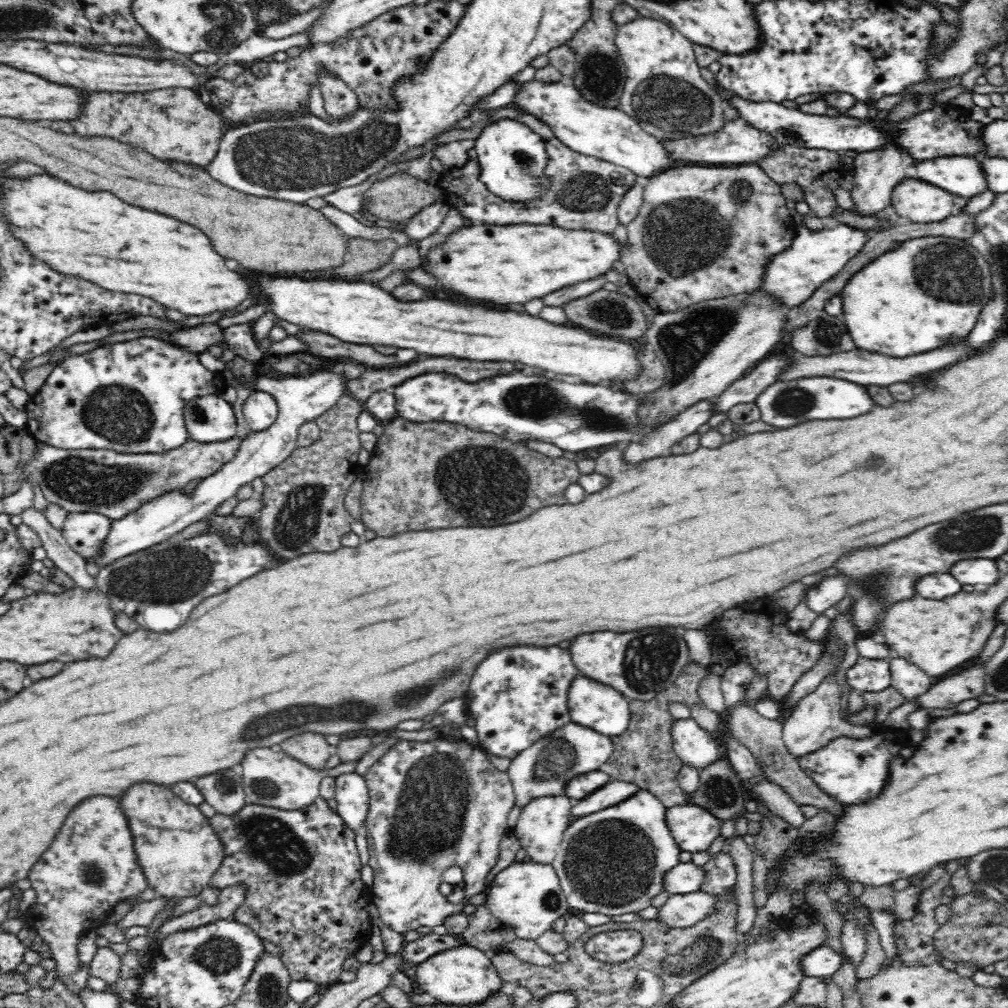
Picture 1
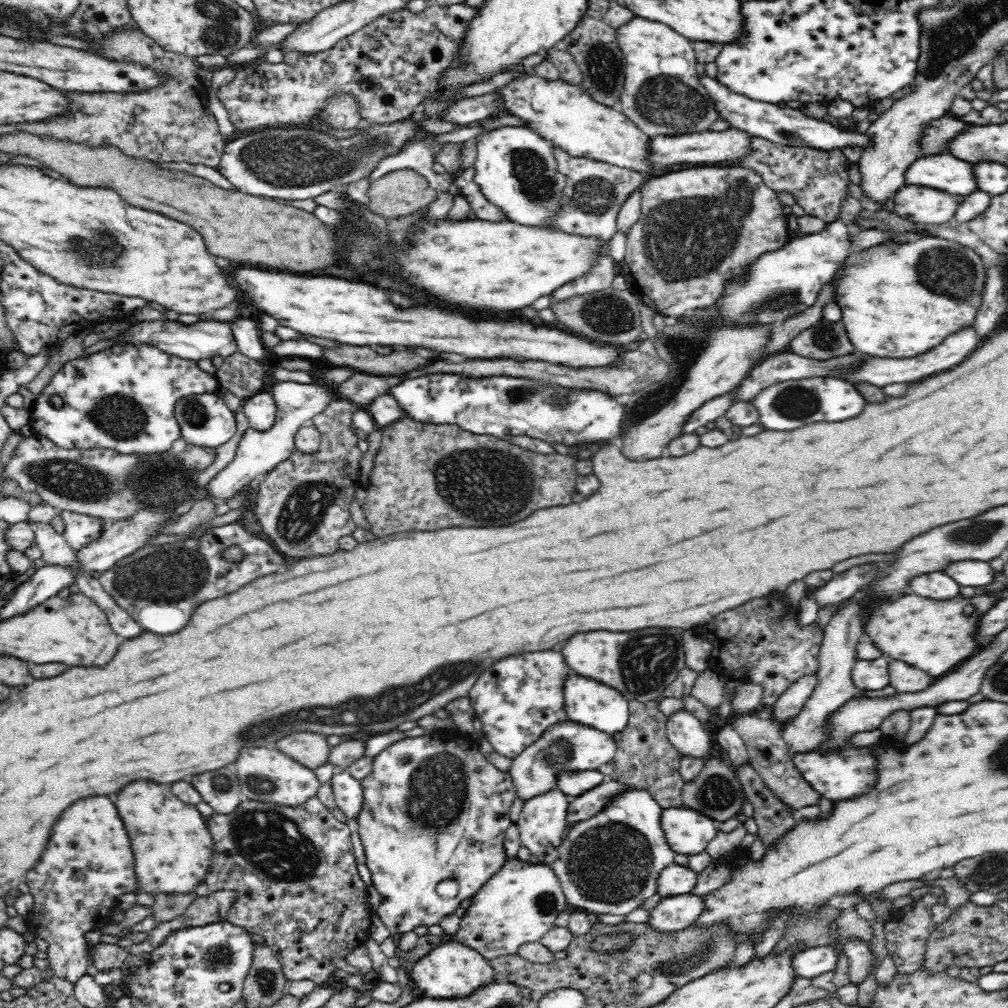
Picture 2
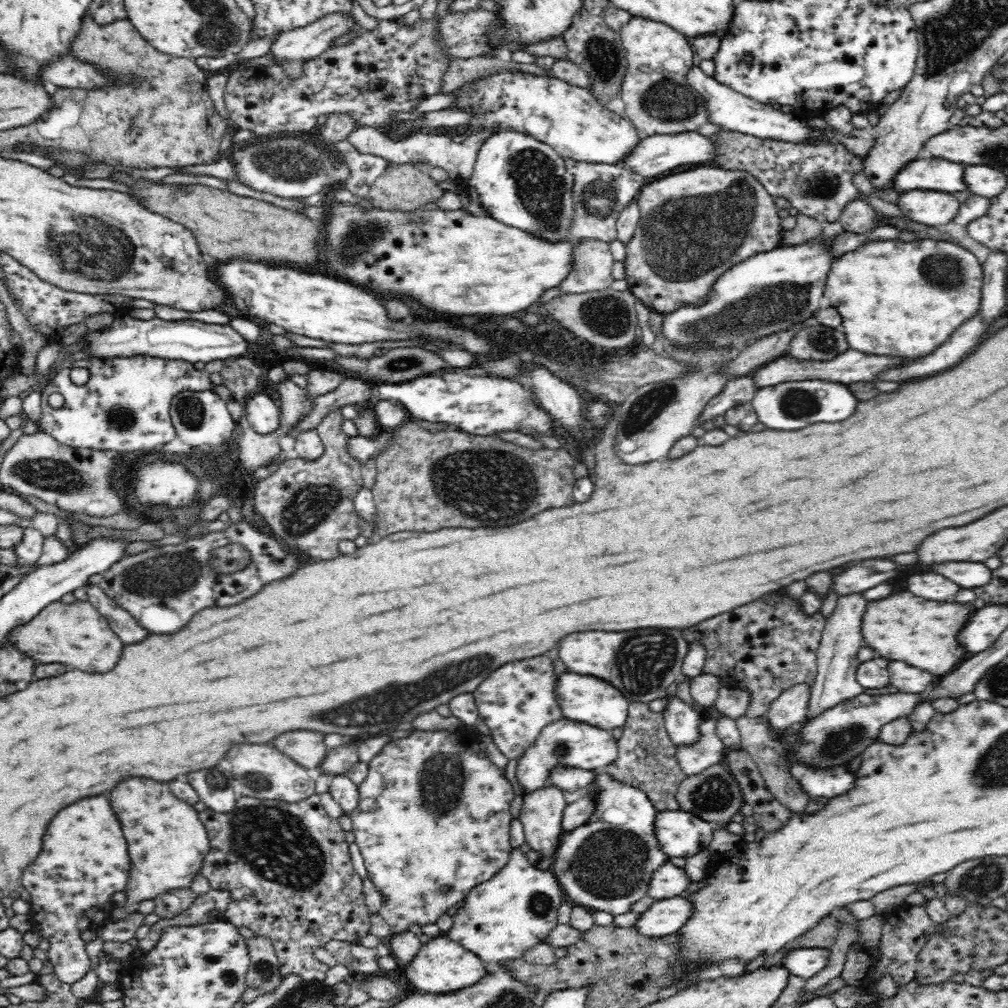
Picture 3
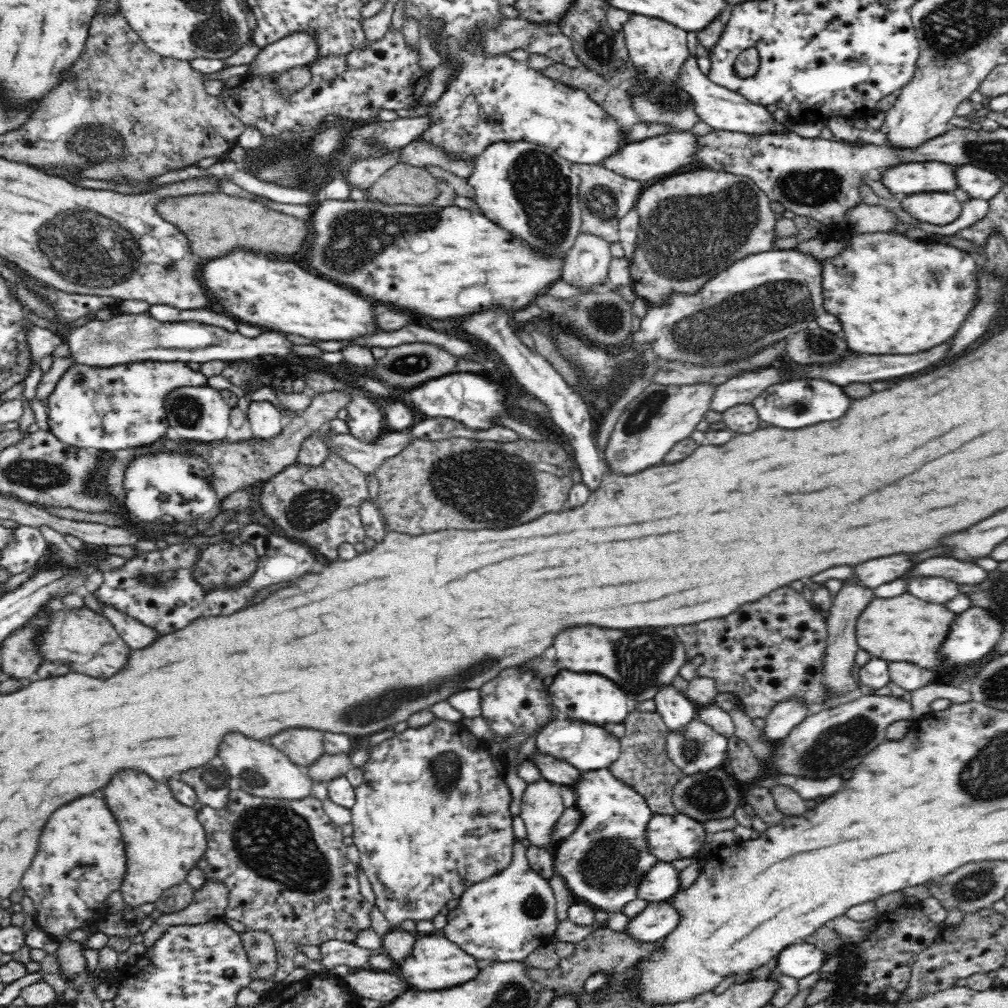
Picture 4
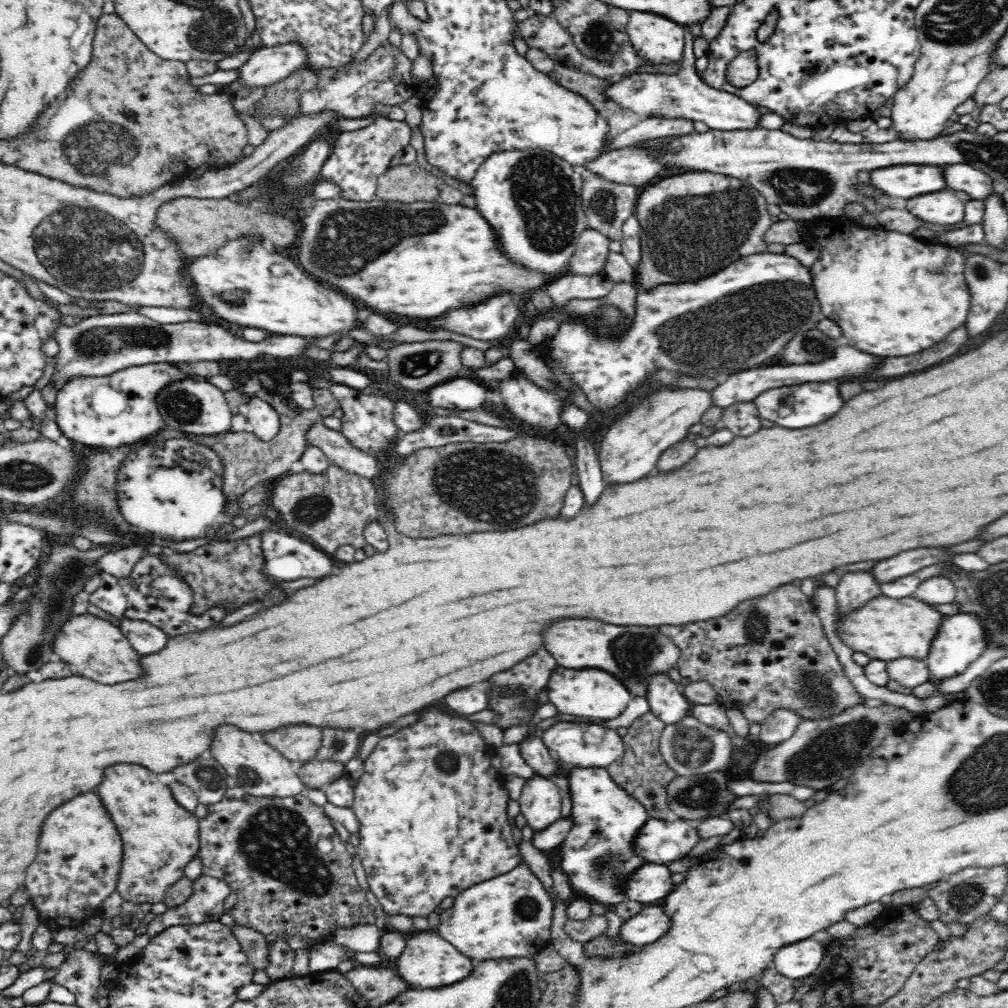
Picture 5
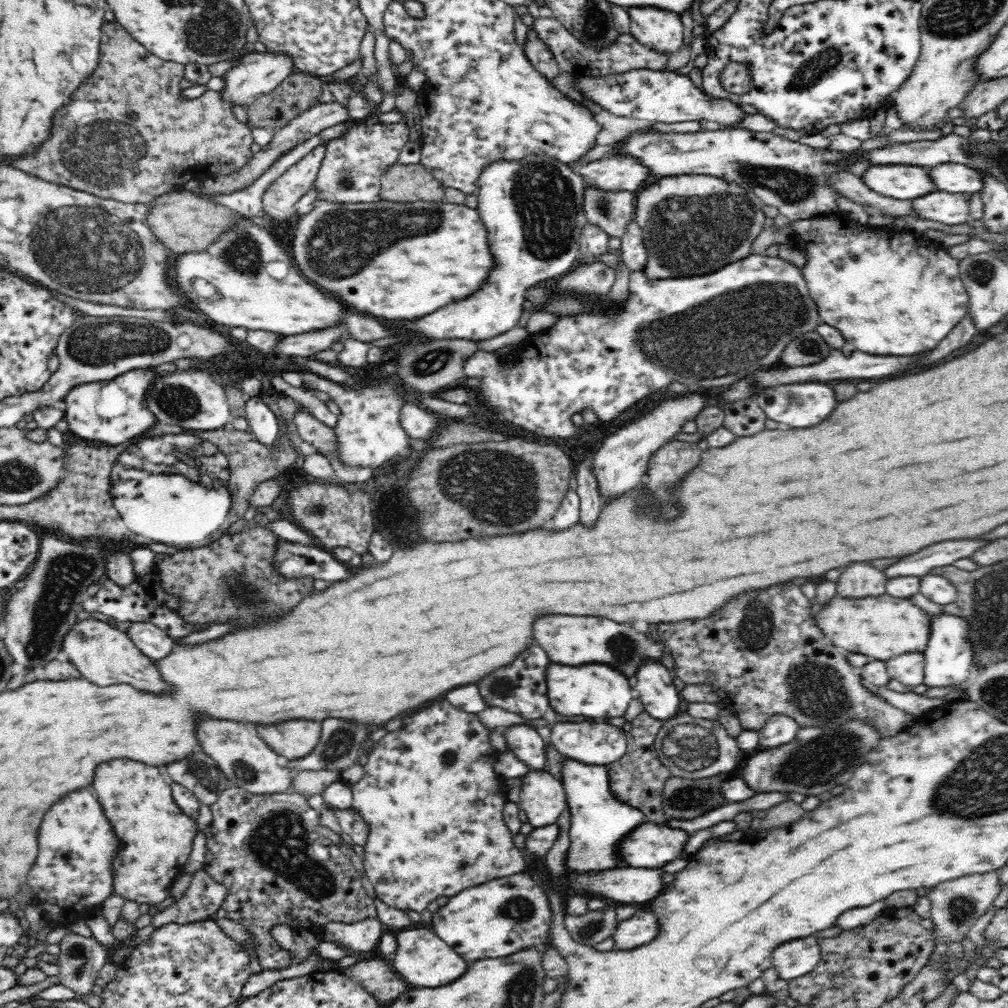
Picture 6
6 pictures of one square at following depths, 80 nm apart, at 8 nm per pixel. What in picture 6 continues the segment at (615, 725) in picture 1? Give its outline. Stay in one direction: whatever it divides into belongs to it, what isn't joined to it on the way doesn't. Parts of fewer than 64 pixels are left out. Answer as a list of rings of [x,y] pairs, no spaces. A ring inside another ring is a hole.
[[[551,663],[545,672],[550,711],[562,716],[582,715],[585,718],[624,716],[635,699],[631,680],[621,671],[604,663],[567,666]]]

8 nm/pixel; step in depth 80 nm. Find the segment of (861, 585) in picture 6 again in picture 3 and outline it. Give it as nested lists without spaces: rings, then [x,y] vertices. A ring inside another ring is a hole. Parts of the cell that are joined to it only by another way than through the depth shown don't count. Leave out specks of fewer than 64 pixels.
[[[862,592],[839,595],[833,612],[826,620],[822,644],[818,648],[816,684],[811,690],[807,718],[814,718],[824,710],[865,693],[857,682],[856,671],[860,664],[858,652],[863,648],[861,623],[868,603]]]

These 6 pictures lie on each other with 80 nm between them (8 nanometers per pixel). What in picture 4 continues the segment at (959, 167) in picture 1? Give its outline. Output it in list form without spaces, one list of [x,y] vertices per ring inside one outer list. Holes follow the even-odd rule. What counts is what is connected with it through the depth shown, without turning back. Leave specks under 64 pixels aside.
[[[914,162],[885,169],[879,181],[892,194],[913,195],[921,192],[950,192],[956,185],[956,166],[943,162]]]

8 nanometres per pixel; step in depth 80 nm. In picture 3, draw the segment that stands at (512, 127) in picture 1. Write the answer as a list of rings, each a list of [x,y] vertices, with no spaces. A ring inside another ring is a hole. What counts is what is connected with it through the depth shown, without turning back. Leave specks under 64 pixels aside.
[[[518,131],[490,135],[482,143],[468,185],[476,189],[484,213],[506,226],[534,232],[550,242],[570,241],[576,218],[574,180],[566,171],[566,160],[550,146]]]

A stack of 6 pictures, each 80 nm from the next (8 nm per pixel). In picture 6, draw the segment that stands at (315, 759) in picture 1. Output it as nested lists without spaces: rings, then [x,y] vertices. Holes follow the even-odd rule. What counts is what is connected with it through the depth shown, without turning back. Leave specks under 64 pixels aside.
[[[288,720],[280,724],[256,724],[257,735],[271,750],[293,760],[307,756],[318,744],[320,724],[314,720]]]

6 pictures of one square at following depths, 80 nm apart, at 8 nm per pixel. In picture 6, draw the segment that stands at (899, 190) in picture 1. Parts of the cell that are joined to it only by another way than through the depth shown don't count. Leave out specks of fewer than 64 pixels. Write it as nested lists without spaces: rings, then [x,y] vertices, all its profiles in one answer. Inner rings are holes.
[[[934,191],[912,202],[922,219],[942,224],[964,224],[970,220],[970,204],[962,193]]]

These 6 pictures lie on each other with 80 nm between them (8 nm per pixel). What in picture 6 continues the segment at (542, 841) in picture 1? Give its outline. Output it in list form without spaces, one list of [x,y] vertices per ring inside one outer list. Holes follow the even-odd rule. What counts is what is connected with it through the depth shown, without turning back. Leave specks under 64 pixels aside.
[[[528,771],[522,778],[520,802],[518,806],[526,812],[527,820],[533,827],[545,827],[554,824],[567,807],[564,787],[552,773],[548,771]]]

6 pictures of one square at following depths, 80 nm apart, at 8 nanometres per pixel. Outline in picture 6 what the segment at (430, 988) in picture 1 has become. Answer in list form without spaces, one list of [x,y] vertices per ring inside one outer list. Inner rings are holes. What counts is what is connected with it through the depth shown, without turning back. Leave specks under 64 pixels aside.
[[[419,926],[403,929],[395,933],[394,937],[396,937],[398,946],[396,946],[396,952],[389,963],[410,988],[414,988],[414,986],[418,986],[418,988],[446,986],[446,984],[458,980],[468,968],[468,964],[464,964],[464,960],[456,954],[456,951],[440,940],[440,937],[431,928]]]

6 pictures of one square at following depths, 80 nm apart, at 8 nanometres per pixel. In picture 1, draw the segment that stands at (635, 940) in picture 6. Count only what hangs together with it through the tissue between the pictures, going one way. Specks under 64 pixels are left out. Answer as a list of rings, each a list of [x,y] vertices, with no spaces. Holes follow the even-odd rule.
[[[704,891],[674,894],[658,908],[656,919],[668,927],[688,928],[704,920],[714,905],[715,896]]]

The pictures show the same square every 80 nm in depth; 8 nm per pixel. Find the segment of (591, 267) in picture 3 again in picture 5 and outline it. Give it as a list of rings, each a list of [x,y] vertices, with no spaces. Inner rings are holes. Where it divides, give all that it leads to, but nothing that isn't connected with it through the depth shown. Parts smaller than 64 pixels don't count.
[[[587,227],[578,238],[578,246],[571,256],[565,274],[588,275],[603,273],[604,262],[608,256],[611,238]]]

